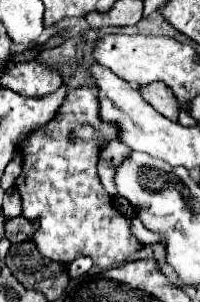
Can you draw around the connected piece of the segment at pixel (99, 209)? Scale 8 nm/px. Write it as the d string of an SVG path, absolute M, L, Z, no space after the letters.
M94 85L70 91L60 113L24 141L24 173L16 179L16 191L24 205L22 217L40 221L34 243L44 257L52 261L74 261L90 255L100 269L112 269L130 259L142 245L130 233L130 219L114 209L112 195L108 195L100 185L96 173L100 143L72 139L76 125L84 123L100 129L106 139L116 137L116 127L98 117Z

